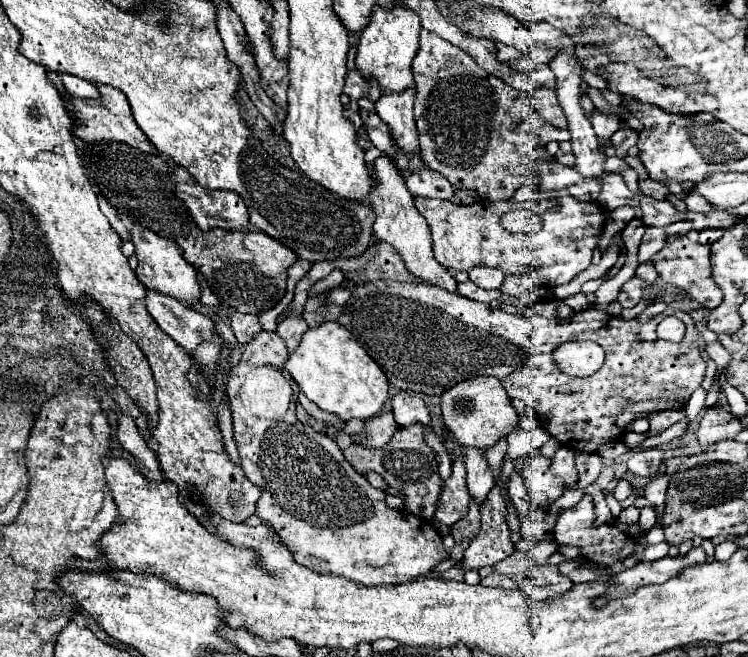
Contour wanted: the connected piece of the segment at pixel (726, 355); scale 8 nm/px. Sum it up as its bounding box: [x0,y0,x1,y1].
[705,342,731,368]

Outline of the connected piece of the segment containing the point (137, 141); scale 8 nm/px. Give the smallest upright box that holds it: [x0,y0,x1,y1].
[63,84,161,156]

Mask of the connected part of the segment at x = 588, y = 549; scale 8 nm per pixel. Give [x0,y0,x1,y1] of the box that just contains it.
[553,494,635,566]

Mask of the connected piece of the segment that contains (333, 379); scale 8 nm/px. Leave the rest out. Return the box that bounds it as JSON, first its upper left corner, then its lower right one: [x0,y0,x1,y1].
[285,322,389,422]

